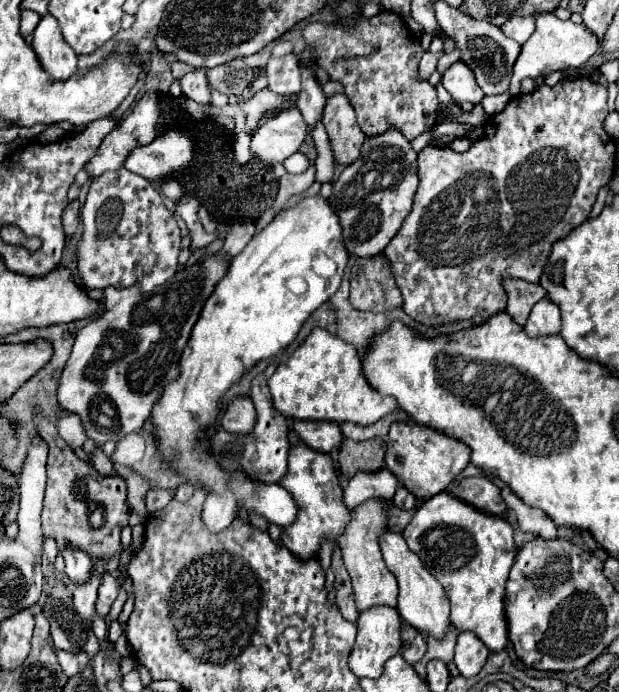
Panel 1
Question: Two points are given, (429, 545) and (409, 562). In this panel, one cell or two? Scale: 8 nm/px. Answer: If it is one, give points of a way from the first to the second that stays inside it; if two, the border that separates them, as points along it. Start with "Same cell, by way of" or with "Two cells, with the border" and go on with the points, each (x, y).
Two cells, with the border (402, 533), (408, 548), (420, 557), (421, 563), (444, 587), (451, 606), (451, 627)

